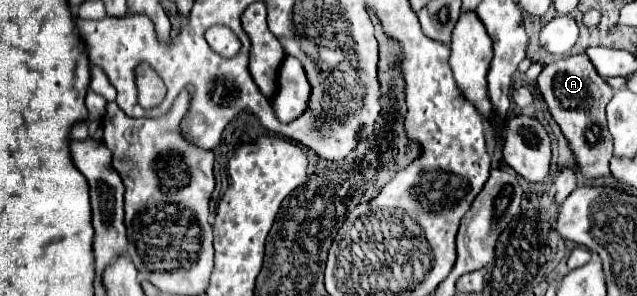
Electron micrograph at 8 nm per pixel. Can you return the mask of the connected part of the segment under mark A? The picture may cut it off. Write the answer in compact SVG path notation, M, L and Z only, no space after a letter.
M576 54L544 66L536 86L568 142L578 172L586 178L606 176L612 158L612 136L608 132L604 108L612 98L612 88L602 76L598 76L590 58L586 54Z

